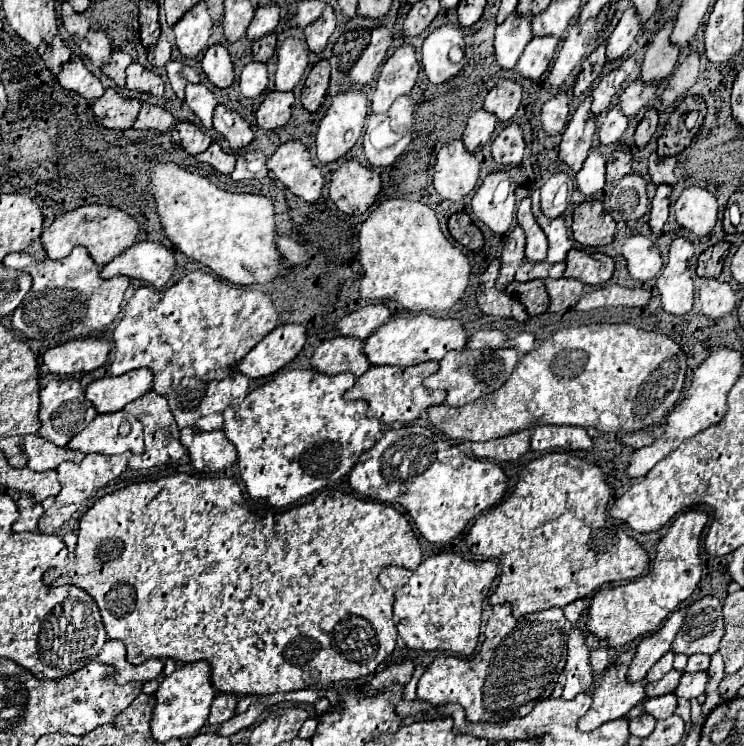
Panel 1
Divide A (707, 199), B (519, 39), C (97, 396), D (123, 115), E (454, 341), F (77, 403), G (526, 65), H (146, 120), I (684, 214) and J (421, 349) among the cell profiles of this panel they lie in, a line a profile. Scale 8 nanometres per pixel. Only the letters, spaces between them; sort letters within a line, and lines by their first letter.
A I
B
C
D
E J
F
G
H

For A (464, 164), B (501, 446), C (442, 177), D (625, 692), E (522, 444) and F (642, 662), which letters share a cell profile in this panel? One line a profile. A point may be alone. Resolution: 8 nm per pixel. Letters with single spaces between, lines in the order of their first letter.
A C
B E
D
F

